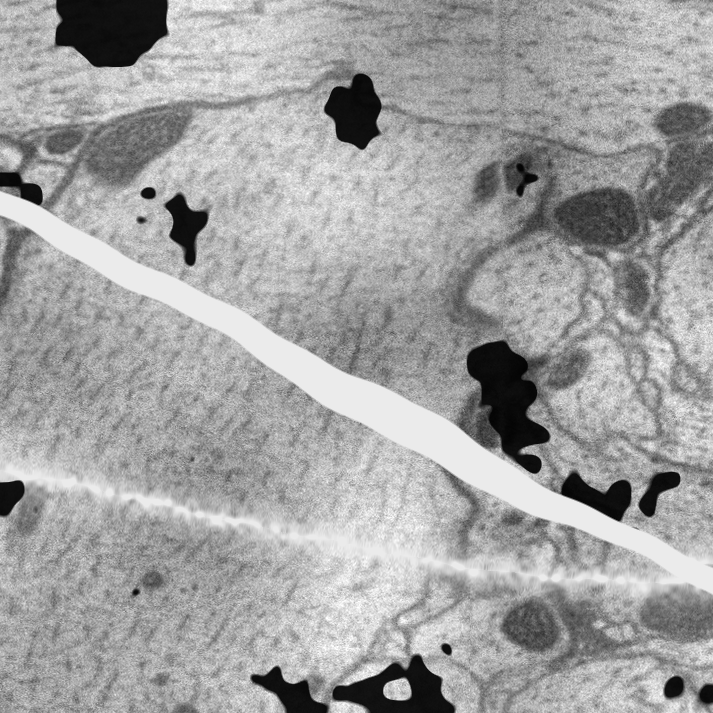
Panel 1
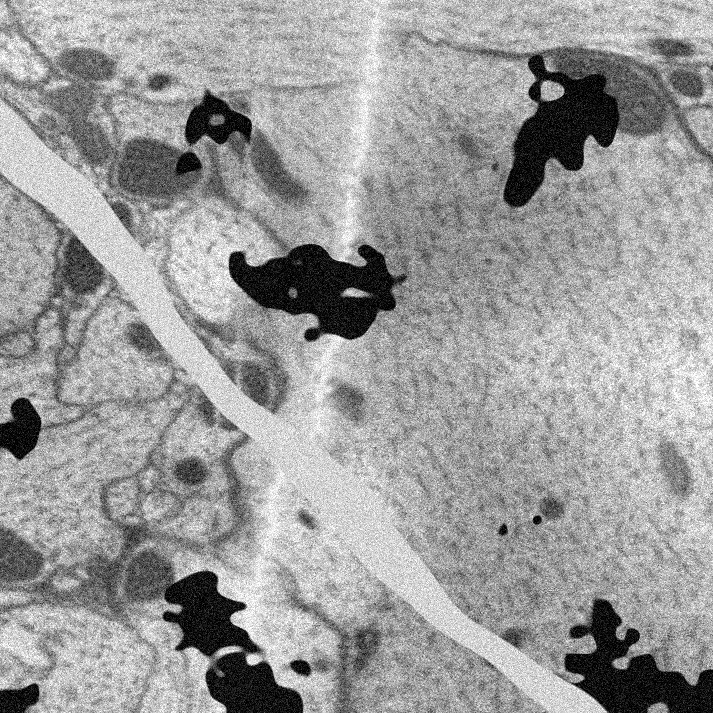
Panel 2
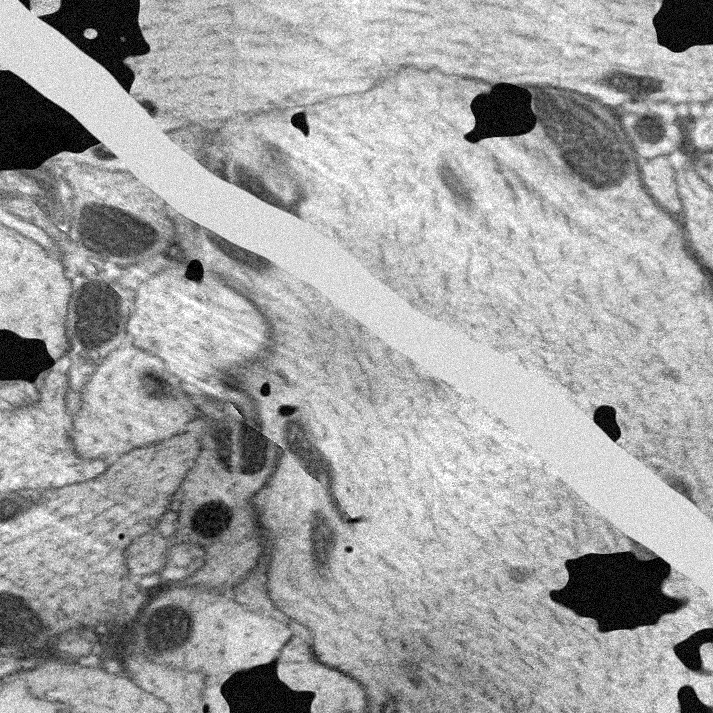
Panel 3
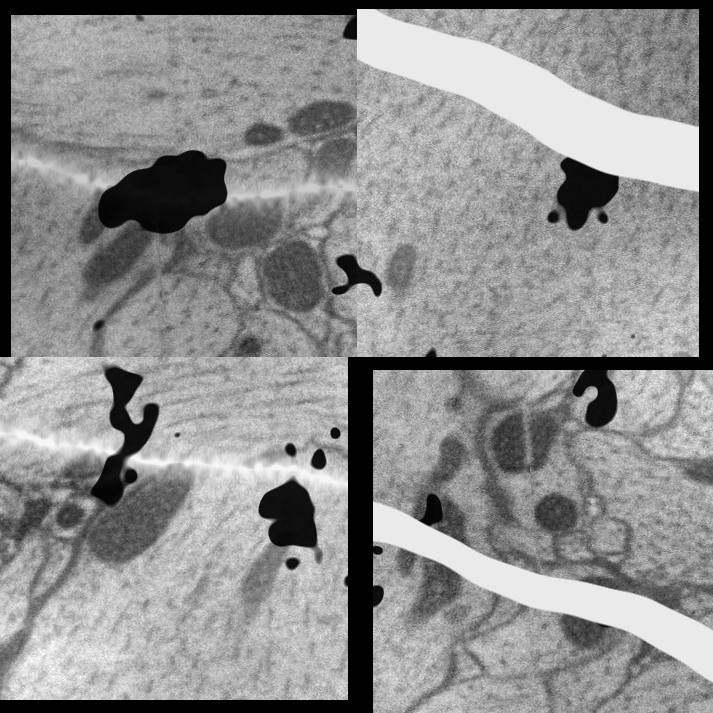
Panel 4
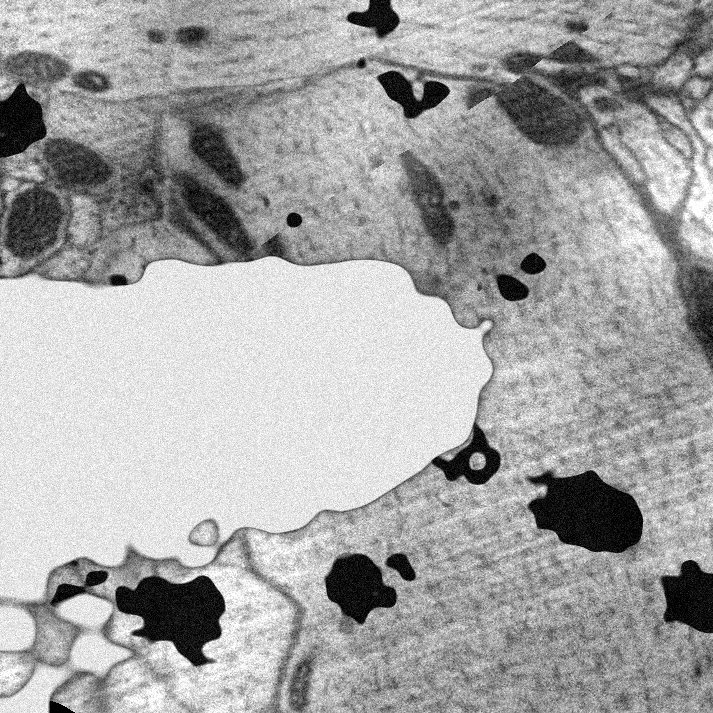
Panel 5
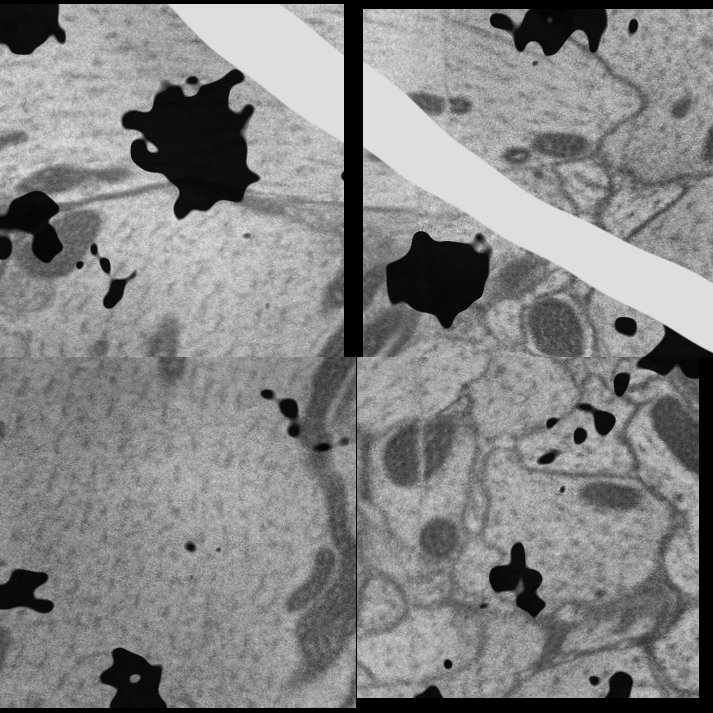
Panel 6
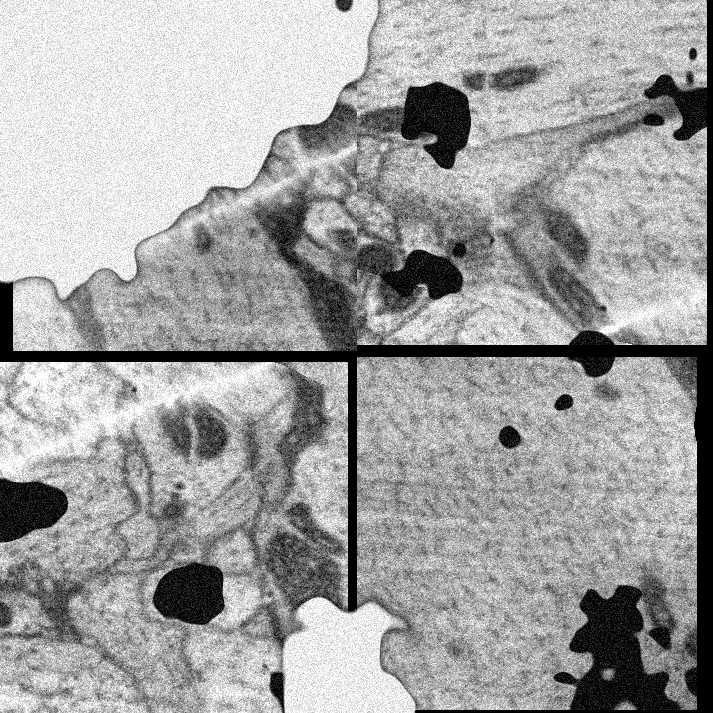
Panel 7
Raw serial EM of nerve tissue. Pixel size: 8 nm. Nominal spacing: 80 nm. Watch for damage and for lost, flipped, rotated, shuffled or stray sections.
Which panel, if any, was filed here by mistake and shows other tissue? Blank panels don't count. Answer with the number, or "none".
none

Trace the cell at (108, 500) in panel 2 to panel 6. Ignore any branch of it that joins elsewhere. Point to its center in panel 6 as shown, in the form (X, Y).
(475, 570)

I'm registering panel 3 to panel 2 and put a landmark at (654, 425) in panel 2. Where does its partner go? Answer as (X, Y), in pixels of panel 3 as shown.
(657, 441)

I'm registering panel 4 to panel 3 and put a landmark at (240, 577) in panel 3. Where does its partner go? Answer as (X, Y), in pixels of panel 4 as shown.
(528, 562)

